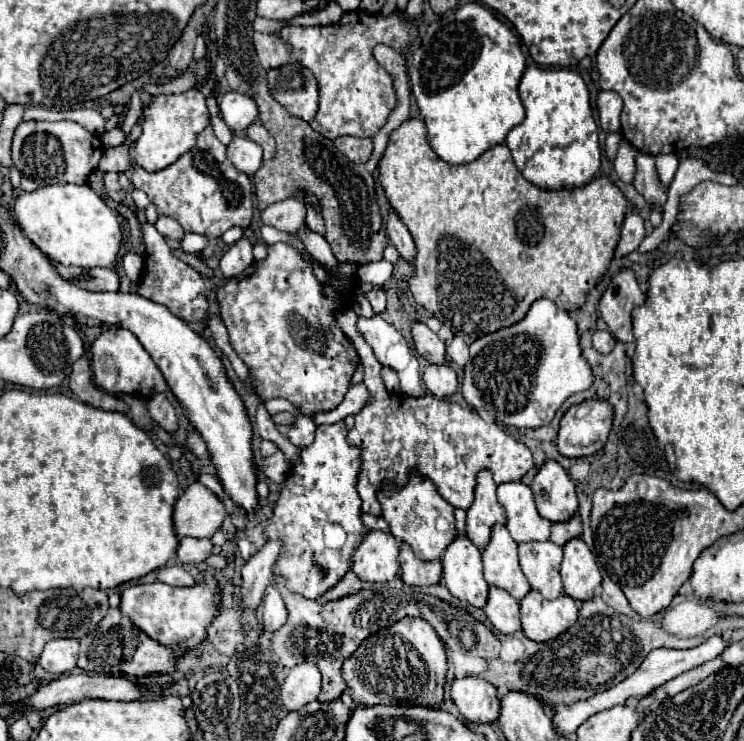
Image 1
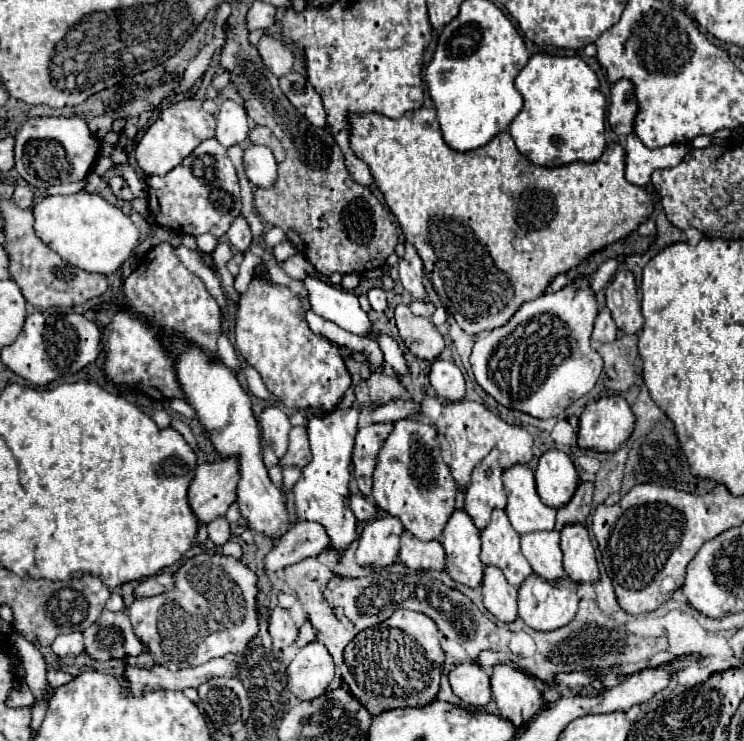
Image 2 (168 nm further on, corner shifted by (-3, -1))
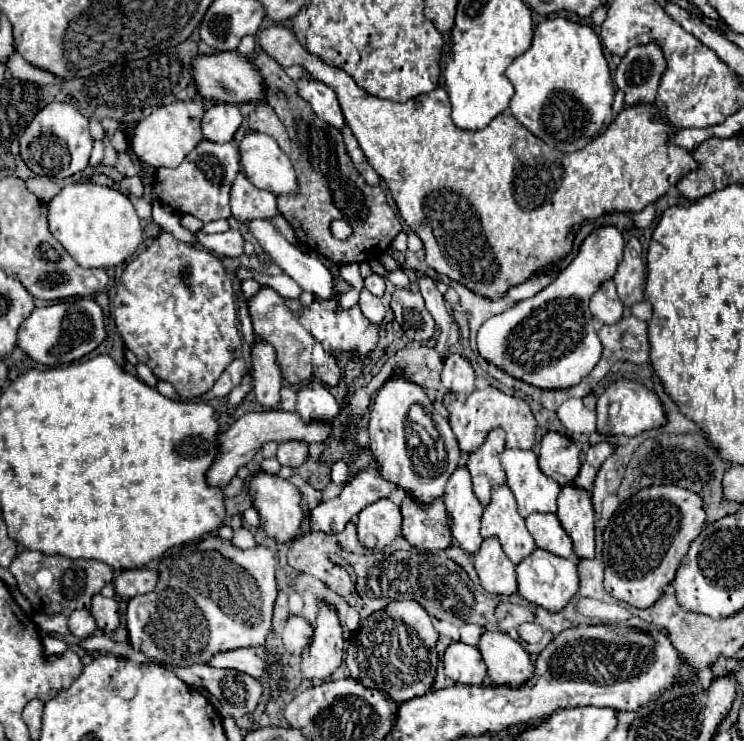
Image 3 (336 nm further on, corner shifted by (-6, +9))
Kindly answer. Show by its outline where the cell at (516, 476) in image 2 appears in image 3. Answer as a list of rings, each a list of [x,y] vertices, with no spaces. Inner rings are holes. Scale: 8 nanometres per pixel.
[[[505,449],[501,463],[507,473],[507,487],[517,499],[521,517],[531,513],[557,513],[557,497],[561,487],[557,481],[541,473],[533,451]]]

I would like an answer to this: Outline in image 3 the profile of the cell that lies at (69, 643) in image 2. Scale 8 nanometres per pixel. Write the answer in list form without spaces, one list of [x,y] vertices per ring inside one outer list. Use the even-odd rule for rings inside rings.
[[[81,609],[77,613],[71,613],[71,617],[69,617],[69,633],[71,635],[85,639],[85,637],[91,637],[95,633],[95,629],[97,629],[97,625],[89,611]]]

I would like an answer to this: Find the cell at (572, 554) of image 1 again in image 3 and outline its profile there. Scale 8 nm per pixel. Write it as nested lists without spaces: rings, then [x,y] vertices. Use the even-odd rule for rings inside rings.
[[[567,485],[559,495],[557,517],[573,539],[573,553],[577,559],[595,557],[595,513],[591,505],[591,495]]]

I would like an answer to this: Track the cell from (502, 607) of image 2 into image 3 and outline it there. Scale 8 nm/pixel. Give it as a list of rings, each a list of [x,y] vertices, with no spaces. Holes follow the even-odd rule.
[[[495,537],[483,541],[481,549],[473,555],[473,565],[485,591],[493,595],[507,595],[507,597],[517,593],[515,565],[503,553]]]

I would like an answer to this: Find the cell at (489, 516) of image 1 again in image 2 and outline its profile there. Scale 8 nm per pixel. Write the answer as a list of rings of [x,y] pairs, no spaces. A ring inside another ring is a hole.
[[[492,449],[482,463],[472,471],[472,481],[466,487],[466,513],[474,519],[478,529],[490,523],[494,507],[506,507],[506,493],[502,487],[502,469],[498,465],[498,449]]]

